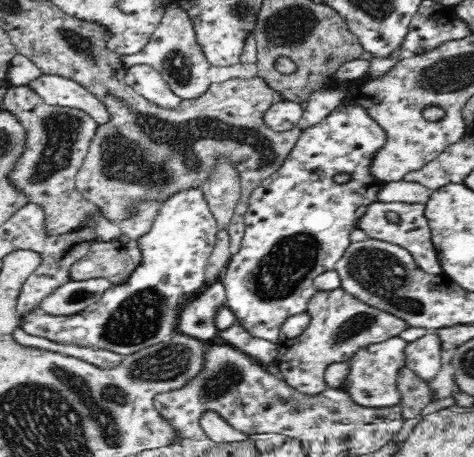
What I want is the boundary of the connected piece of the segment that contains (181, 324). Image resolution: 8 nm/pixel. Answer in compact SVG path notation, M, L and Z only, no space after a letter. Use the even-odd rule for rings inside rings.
M219 280L208 285L180 308L177 332L209 343L219 332L215 325L216 314L226 304L225 286Z

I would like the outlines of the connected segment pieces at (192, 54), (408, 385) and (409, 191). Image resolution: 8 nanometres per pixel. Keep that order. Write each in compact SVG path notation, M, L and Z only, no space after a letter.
M171 3L166 4L165 9L166 12L152 33L149 44L146 44L146 47L138 54L122 56L120 59L126 66L147 64L154 67L170 85L170 90L182 97L182 100L198 98L212 84L208 76L211 64L196 41L196 31L194 31L190 15L186 13L186 9Z
M408 367L400 368L396 382L401 395L400 406L404 421L417 417L433 402L433 390L430 384L426 384Z
M406 180L384 183L377 194L378 202L408 204L426 204L432 196L433 190L419 183Z

